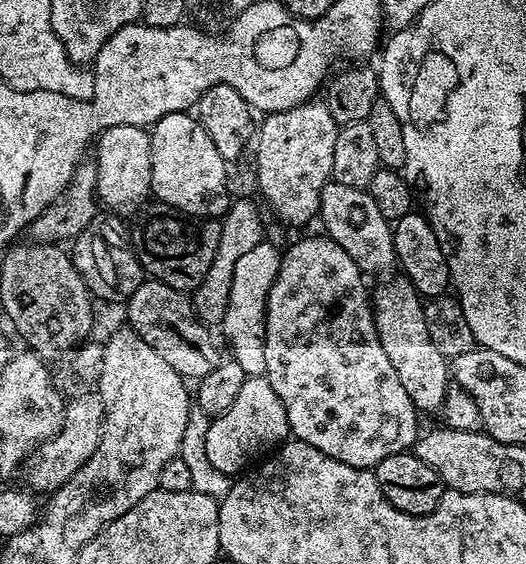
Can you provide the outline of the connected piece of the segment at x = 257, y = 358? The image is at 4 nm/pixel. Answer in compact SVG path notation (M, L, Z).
M271 241L259 243L241 256L235 265L226 316L220 324L220 330L230 345L230 357L249 377L238 392L234 405L230 405L226 413L215 416L207 424L205 433L206 456L210 464L231 477L251 468L261 457L279 448L290 435L286 409L278 393L274 393L270 381L262 377L266 369L265 305L268 303L269 289L277 277L281 257L281 250Z

